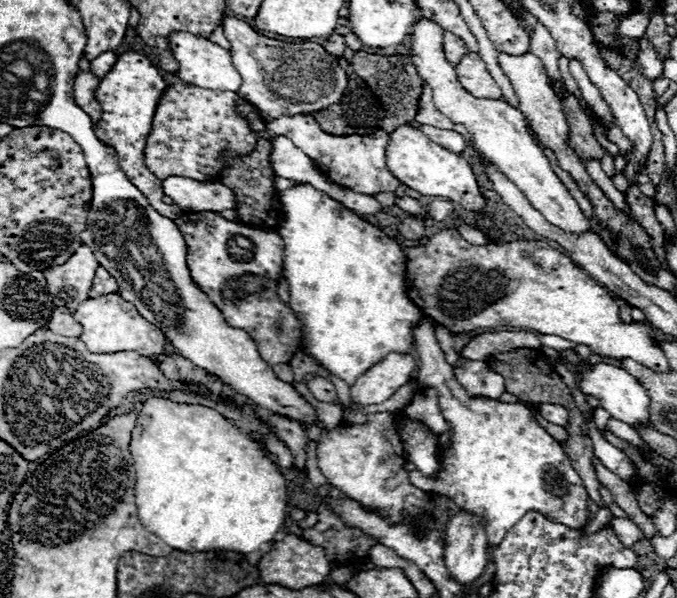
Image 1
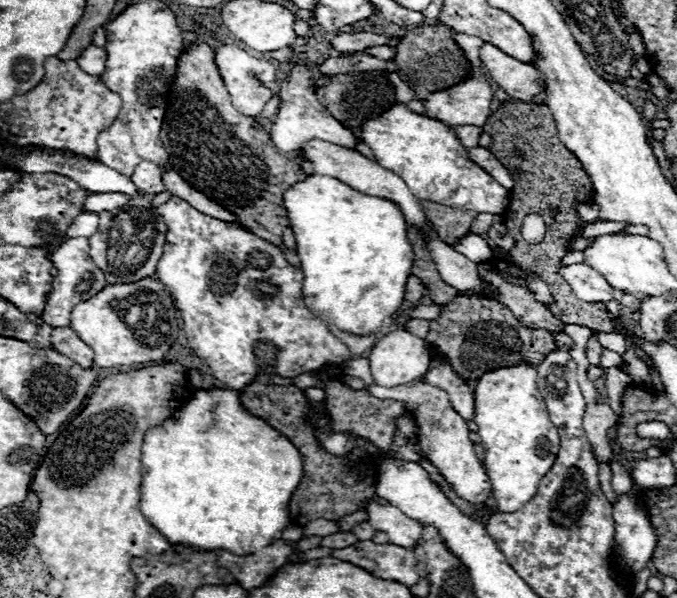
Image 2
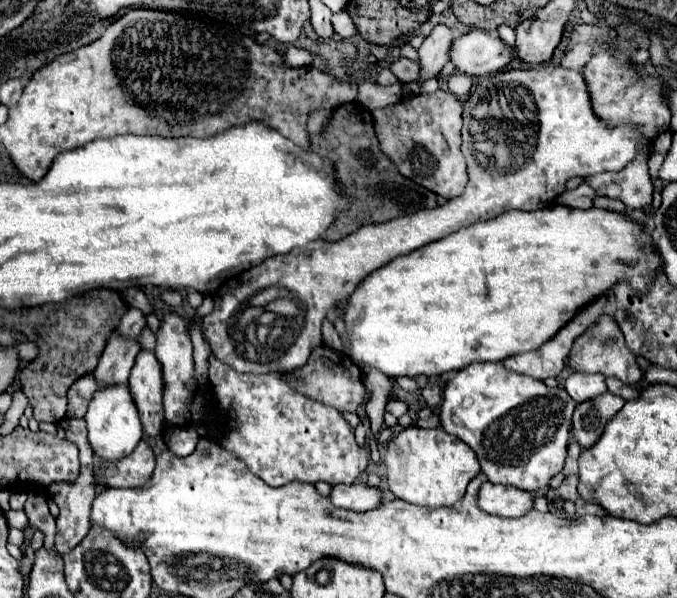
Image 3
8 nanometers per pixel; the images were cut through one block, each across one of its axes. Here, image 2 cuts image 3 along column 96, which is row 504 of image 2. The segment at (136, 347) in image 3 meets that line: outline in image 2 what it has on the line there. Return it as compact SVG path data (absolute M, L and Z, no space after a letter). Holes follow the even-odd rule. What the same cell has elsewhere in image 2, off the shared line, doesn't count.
M370 500L364 508L368 512L368 522L374 526L376 532L386 532L388 540L396 546L412 548L418 538L422 536L422 524L402 514L398 508L390 504L378 504L376 500Z

